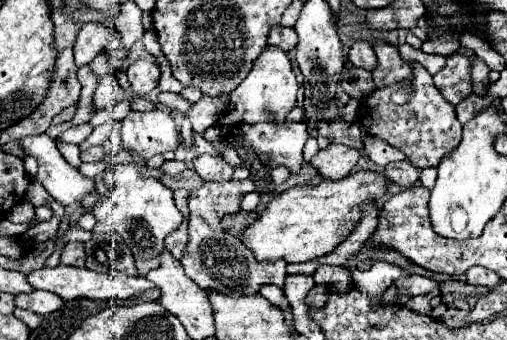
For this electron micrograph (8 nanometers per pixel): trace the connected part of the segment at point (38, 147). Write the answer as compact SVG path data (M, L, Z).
M46 133L22 137L18 139L18 143L24 147L26 155L36 157L38 161L36 179L62 205L80 201L82 195L94 189L94 179L84 177L78 169L68 165L66 159L60 155L54 139L48 137Z

